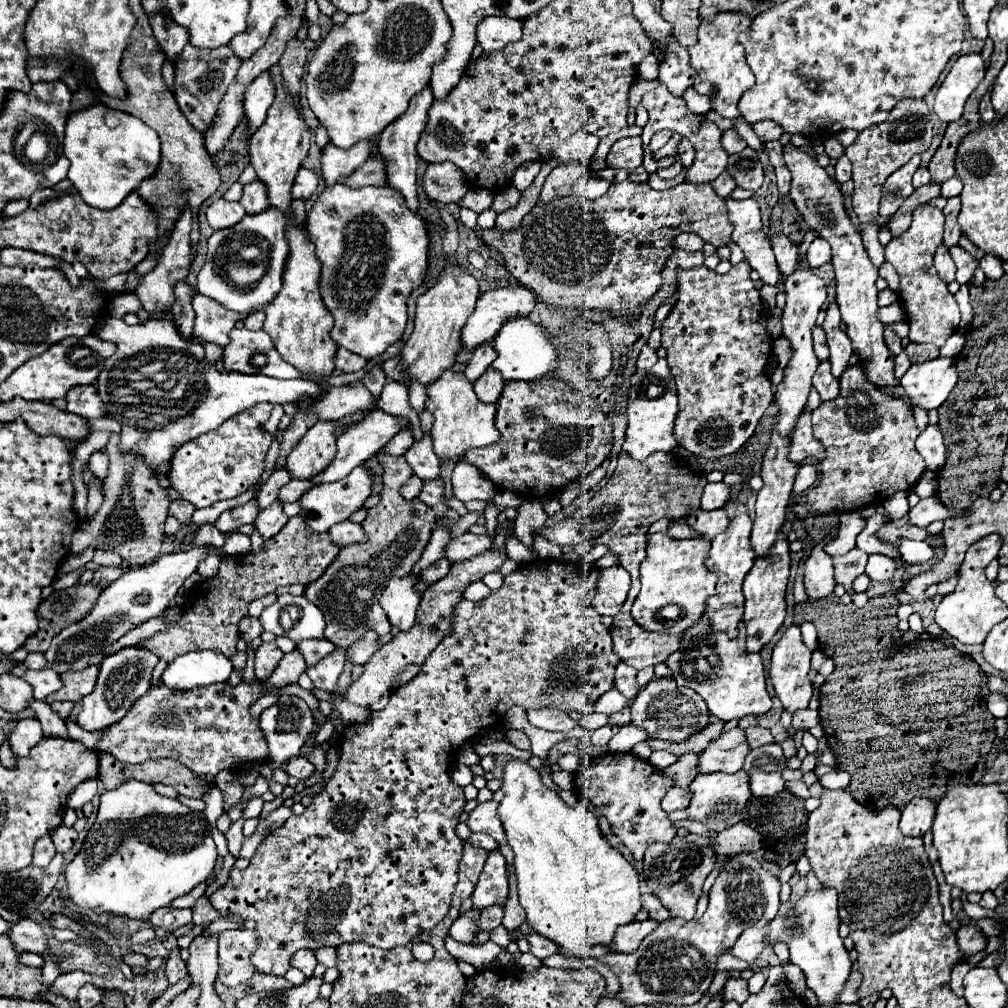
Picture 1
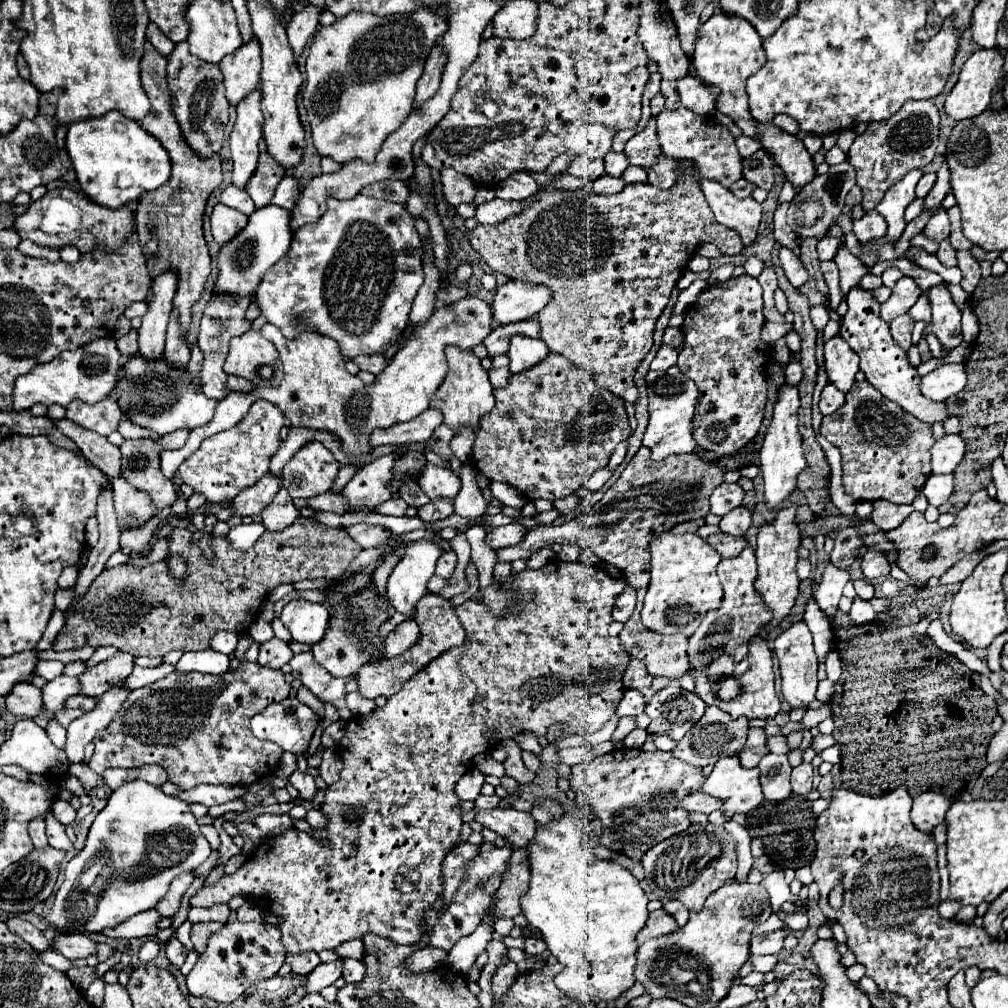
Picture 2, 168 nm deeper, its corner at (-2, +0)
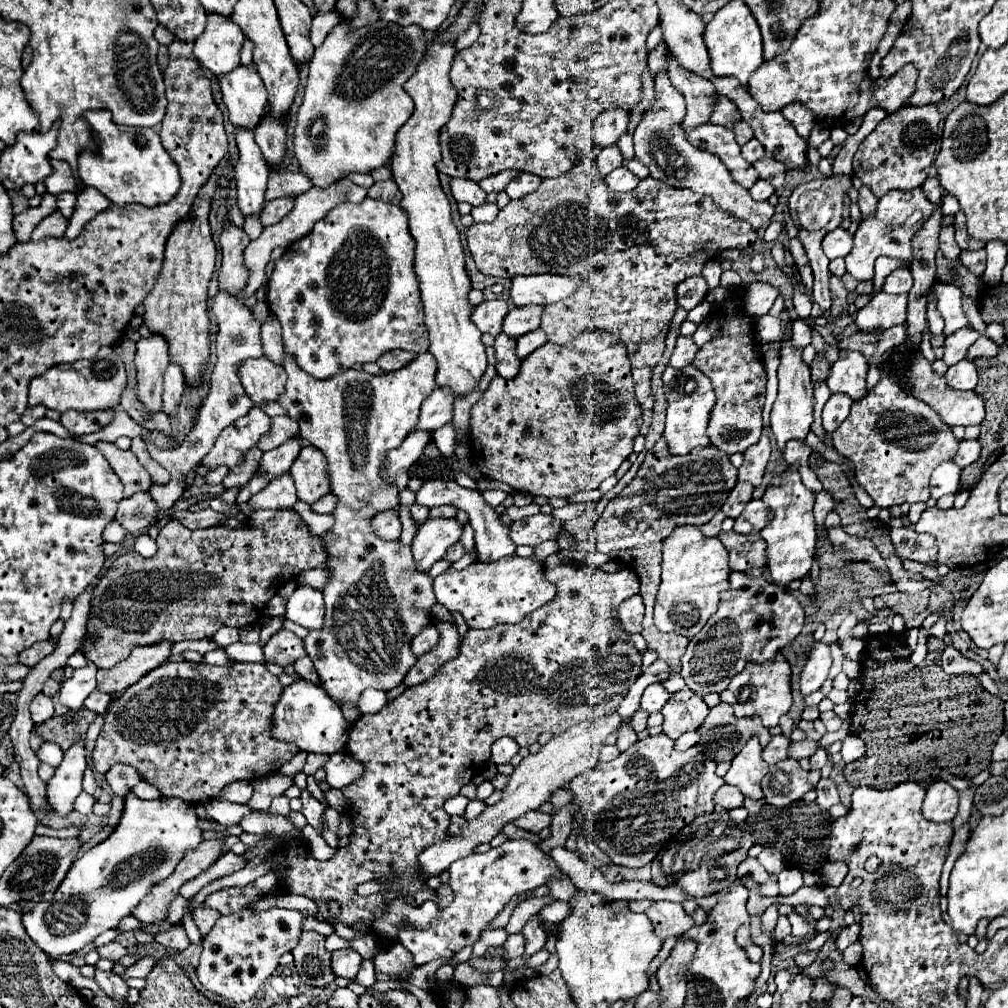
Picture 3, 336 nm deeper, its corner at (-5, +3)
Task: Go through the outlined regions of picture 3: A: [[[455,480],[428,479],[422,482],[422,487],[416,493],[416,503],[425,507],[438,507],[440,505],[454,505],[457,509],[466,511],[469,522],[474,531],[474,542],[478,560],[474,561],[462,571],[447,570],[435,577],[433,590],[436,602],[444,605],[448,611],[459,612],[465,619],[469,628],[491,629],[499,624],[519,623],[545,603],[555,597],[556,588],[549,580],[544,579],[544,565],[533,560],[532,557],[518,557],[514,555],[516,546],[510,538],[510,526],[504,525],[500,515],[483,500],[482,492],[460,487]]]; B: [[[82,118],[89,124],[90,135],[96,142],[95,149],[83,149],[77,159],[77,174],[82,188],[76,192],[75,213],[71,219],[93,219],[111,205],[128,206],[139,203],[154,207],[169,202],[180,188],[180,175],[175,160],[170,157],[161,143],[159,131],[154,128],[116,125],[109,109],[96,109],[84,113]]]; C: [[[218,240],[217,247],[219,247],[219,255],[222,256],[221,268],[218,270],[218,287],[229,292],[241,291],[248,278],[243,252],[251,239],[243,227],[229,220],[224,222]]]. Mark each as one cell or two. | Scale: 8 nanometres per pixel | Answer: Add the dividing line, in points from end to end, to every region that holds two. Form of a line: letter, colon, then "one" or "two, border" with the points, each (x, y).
A: two, border (513, 555), (502, 556), (490, 562), (477, 560)
B: two, border (82, 186), (93, 186), (112, 204)
C: one

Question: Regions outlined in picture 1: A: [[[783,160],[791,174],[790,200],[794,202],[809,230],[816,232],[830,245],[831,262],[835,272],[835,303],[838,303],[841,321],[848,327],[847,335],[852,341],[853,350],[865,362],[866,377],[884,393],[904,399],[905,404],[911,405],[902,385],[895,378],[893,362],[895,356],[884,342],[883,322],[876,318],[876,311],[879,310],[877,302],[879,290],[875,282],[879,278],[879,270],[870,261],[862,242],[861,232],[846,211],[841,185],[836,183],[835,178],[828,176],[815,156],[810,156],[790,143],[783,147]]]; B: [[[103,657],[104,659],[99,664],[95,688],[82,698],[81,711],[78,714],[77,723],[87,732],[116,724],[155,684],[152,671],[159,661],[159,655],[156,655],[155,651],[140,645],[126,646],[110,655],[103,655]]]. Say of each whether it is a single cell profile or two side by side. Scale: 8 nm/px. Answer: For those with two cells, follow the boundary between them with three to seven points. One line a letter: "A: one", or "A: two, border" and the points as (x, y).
A: one
B: one

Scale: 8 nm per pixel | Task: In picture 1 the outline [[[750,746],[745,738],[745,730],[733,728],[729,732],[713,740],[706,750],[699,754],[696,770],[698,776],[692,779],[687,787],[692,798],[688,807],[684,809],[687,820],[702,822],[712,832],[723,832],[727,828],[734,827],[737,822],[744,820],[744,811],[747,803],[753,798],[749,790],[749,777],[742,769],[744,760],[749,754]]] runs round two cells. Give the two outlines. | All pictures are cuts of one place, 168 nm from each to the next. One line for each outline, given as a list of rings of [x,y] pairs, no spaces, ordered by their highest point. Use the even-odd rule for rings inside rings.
[[[733,728],[713,740],[706,750],[699,754],[696,770],[699,774],[725,772],[735,774],[742,769],[749,754],[750,746],[745,738],[745,730]]]
[[[744,769],[738,770],[735,774],[725,772],[712,772],[712,774],[699,774],[692,779],[687,787],[692,798],[688,807],[684,809],[687,820],[702,822],[712,832],[723,832],[727,828],[734,827],[737,822],[744,820],[744,811],[747,803],[753,798],[749,790],[749,777]]]

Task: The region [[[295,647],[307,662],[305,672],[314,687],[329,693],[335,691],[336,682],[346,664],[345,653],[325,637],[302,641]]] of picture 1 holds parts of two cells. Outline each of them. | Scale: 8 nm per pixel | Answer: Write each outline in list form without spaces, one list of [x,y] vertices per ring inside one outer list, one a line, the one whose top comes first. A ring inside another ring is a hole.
[[[325,637],[302,641],[295,647],[304,656],[307,667],[315,666],[322,658],[325,658],[328,654],[332,654],[332,652],[335,652],[337,649],[331,640],[328,640]]]
[[[336,649],[335,652],[317,662],[315,666],[307,667],[305,672],[314,683],[314,687],[332,693],[337,689],[336,682],[344,670],[345,664],[345,653]]]

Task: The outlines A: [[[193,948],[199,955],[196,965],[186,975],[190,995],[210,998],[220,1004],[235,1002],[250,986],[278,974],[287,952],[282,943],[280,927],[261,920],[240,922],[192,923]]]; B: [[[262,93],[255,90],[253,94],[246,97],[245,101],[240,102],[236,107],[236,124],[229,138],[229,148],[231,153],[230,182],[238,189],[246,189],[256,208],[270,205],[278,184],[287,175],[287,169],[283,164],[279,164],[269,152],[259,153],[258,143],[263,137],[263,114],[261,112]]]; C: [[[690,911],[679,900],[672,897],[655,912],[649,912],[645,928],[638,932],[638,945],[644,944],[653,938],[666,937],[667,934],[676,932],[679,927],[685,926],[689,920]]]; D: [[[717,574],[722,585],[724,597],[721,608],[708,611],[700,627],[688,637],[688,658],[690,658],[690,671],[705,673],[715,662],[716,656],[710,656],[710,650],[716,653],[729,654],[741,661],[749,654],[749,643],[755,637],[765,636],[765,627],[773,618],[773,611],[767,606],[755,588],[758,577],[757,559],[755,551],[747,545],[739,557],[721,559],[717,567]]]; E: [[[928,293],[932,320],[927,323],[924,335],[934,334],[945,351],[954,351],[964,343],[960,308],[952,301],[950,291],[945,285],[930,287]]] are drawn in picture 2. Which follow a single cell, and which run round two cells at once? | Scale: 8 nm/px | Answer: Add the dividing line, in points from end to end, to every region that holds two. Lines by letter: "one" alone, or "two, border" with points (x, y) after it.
A: two, border (222, 925), (220, 929), (213, 931), (206, 938), (205, 948), (198, 954)
B: two, border (259, 153), (256, 168), (245, 185), (246, 188)
C: two, border (663, 906), (671, 916), (679, 926)
D: one
E: one

